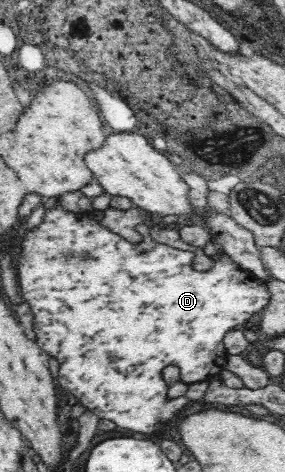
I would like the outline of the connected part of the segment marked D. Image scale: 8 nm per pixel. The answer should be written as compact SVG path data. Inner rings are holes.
M60 203L46 209L42 221L32 229L28 229L24 233L24 237L22 237L20 255L18 255L18 263L16 263L18 285L20 285L20 291L22 291L28 307L32 309L32 315L34 315L32 329L34 329L34 335L36 335L36 345L42 347L44 351L48 351L49 357L54 357L58 362L57 384L71 391L78 402L82 403L88 410L94 411L98 417L114 421L122 429L130 429L130 431L138 431L138 433L152 433L160 421L166 421L166 419L174 417L174 413L180 409L180 403L182 403L182 401L174 401L174 403L166 401L168 383L162 377L164 368L172 365L176 366L180 373L180 379L178 379L180 383L206 382L212 376L219 375L226 365L225 357L227 353L223 344L224 335L226 335L227 331L248 325L250 317L254 313L263 310L268 301L268 292L263 284L264 280L256 278L249 271L239 267L227 255L214 258L215 266L210 271L197 271L194 269L196 253L157 243L152 239L150 227L136 225L134 229L137 236L139 236L139 240L130 242L118 235L118 233L113 233L102 226L100 220L96 220L92 213L93 210L87 203L82 212L70 211Z

